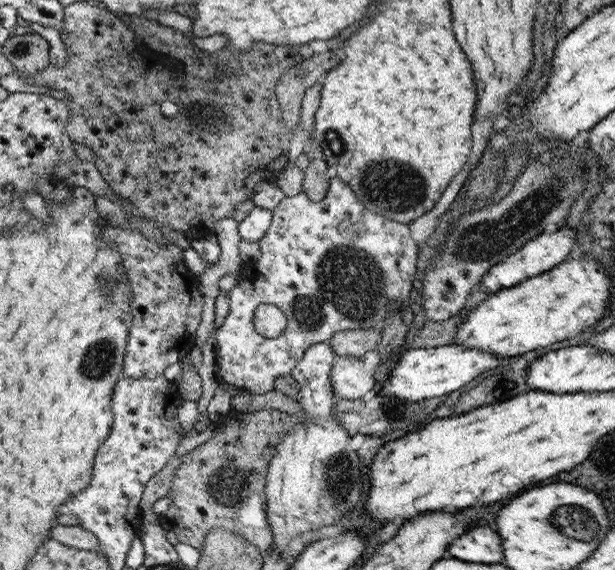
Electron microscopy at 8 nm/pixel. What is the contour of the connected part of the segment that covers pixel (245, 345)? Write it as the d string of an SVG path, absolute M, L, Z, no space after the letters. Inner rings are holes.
M332 175L330 178L330 185L328 185L328 192L326 196L318 201L311 202L308 196L304 193L298 193L296 196L284 197L273 212L272 224L266 235L259 241L260 255L255 259L253 277L250 278L250 282L242 283L235 288L235 291L229 292L230 295L230 312L226 318L226 321L218 328L216 332L216 364L217 375L220 384L228 383L237 387L239 392L244 392L247 395L252 394L264 394L268 391L274 390L275 381L280 376L290 376L294 367L296 367L296 361L299 361L304 354L304 351L308 350L308 347L316 343L328 342L332 338L332 335L337 332L354 329L366 329L366 328L379 328L384 326L384 320L386 316L386 305L390 300L397 300L403 302L409 300L410 290L412 290L412 282L416 274L416 265L418 264L419 247L412 238L411 230L408 223L404 224L392 219L380 216L364 207L364 205L356 197L356 193L346 184L340 177ZM262 304L272 304L277 308L280 308L284 312L288 324L284 328L284 332L276 338L266 338L264 335L260 335L256 329L254 329L254 314L256 310Z

